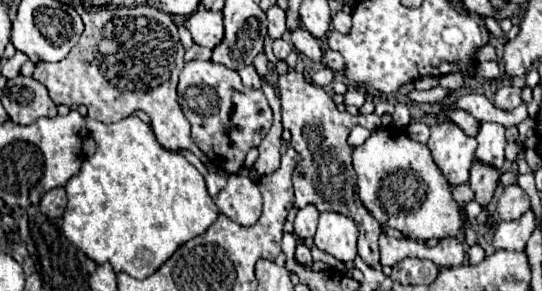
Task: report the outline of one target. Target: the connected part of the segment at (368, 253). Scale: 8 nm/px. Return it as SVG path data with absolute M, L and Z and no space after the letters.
M296 69L288 71L286 75L280 75L278 93L282 99L282 123L284 129L292 133L290 145L298 151L300 163L294 169L294 207L302 209L306 205L314 205L320 213L322 211L334 211L340 215L350 217L362 235L362 245L358 245L358 255L368 263L378 263L378 237L380 237L380 223L372 217L372 213L364 207L364 203L358 197L356 187L356 173L352 169L352 147L348 143L348 135L354 125L361 125L368 130L381 127L381 118L375 113L354 116L348 111L340 113L326 95L326 91L320 85L312 85L304 79L302 73Z

